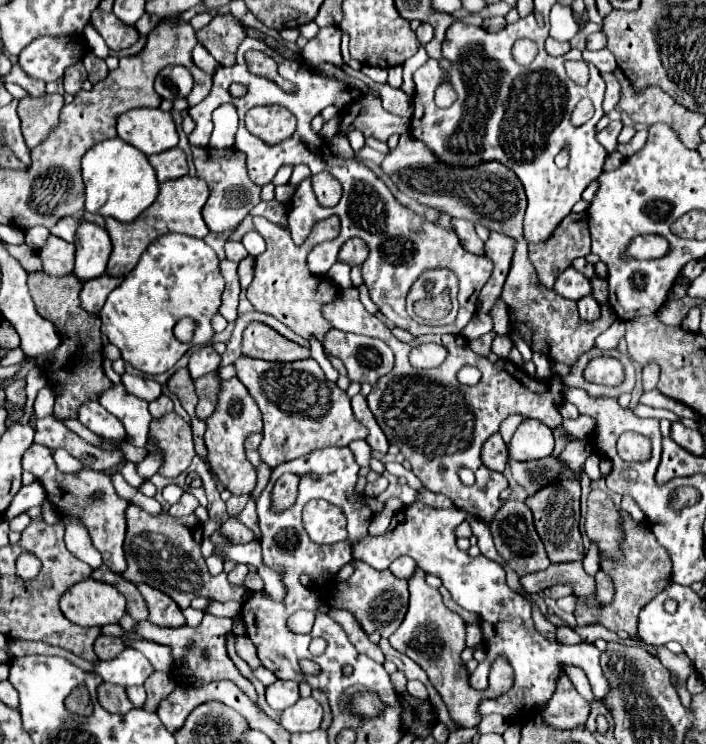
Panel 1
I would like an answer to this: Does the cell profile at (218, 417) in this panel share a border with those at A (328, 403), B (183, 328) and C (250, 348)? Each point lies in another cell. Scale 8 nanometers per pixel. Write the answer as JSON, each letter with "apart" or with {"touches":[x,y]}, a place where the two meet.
{"A":{"touches":[254,401]},"B":"apart","C":"apart"}

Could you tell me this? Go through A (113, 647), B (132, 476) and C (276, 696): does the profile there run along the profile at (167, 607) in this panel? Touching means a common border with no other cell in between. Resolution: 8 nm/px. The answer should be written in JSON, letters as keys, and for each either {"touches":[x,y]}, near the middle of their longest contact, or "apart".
{"A":"apart","B":"apart","C":"apart"}

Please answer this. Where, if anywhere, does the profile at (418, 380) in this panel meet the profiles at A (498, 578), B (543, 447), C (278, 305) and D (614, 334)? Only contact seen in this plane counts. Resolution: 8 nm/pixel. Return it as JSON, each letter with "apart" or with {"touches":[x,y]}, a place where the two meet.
{"A":{"touches":[460,509]},"B":{"touches":[543,423]},"C":{"touches":[327,303]},"D":{"touches":[604,350]}}

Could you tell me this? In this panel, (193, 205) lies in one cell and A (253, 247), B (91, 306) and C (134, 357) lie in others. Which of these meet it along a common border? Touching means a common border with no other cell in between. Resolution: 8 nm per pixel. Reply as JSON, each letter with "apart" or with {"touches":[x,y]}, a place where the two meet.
{"A":"apart","B":{"touches":[112,276]},"C":{"touches":[158,238]}}

